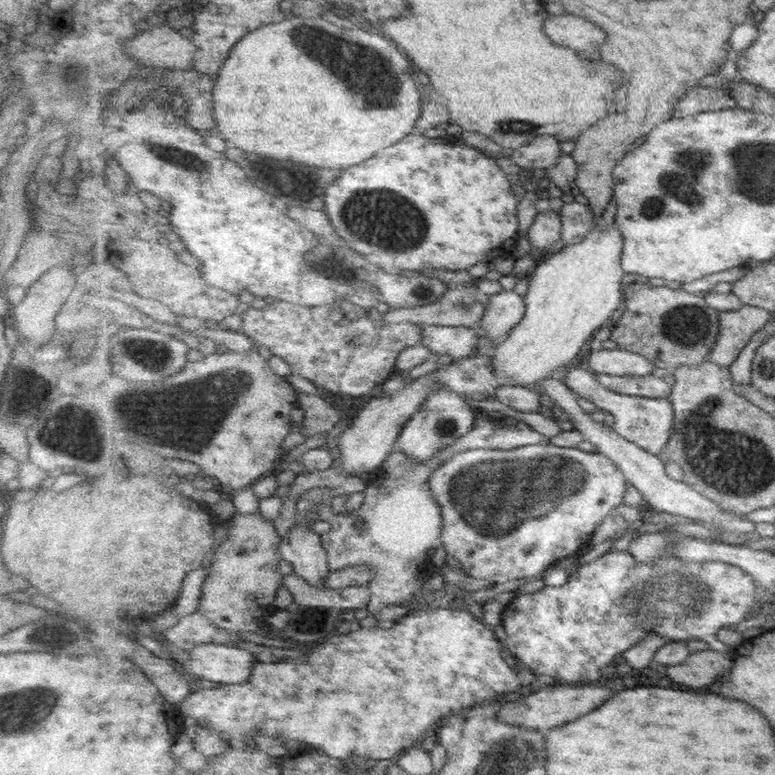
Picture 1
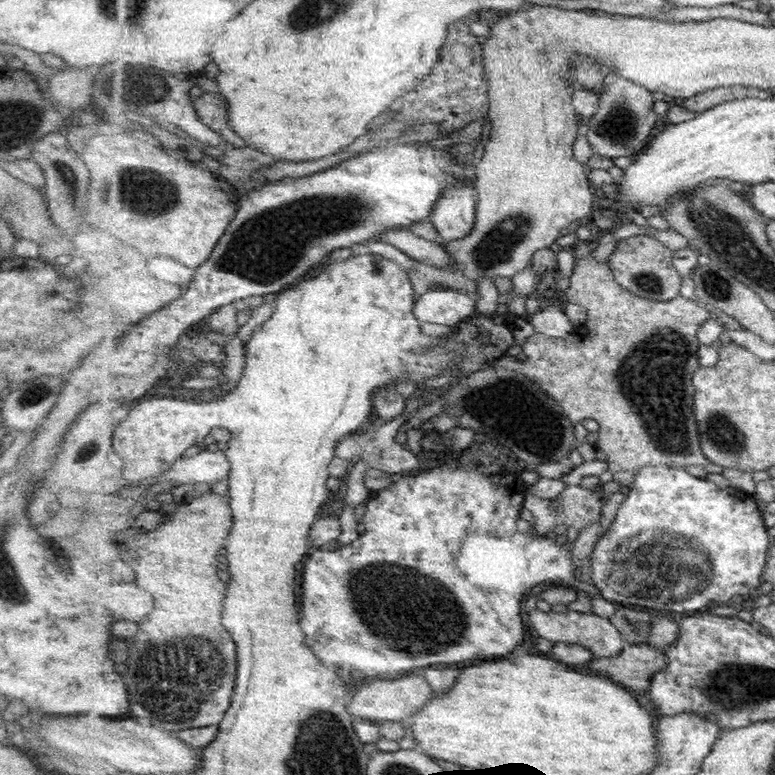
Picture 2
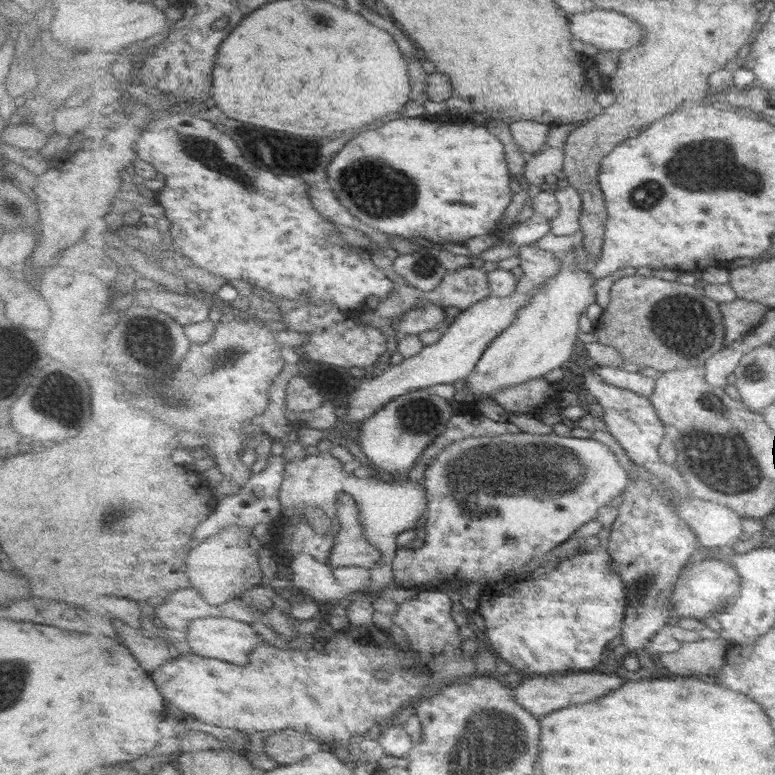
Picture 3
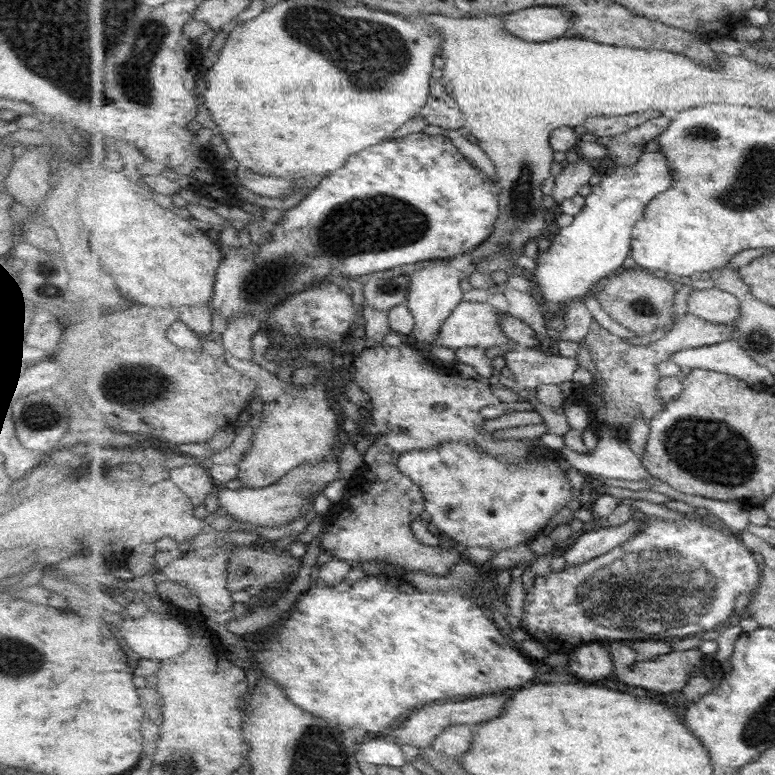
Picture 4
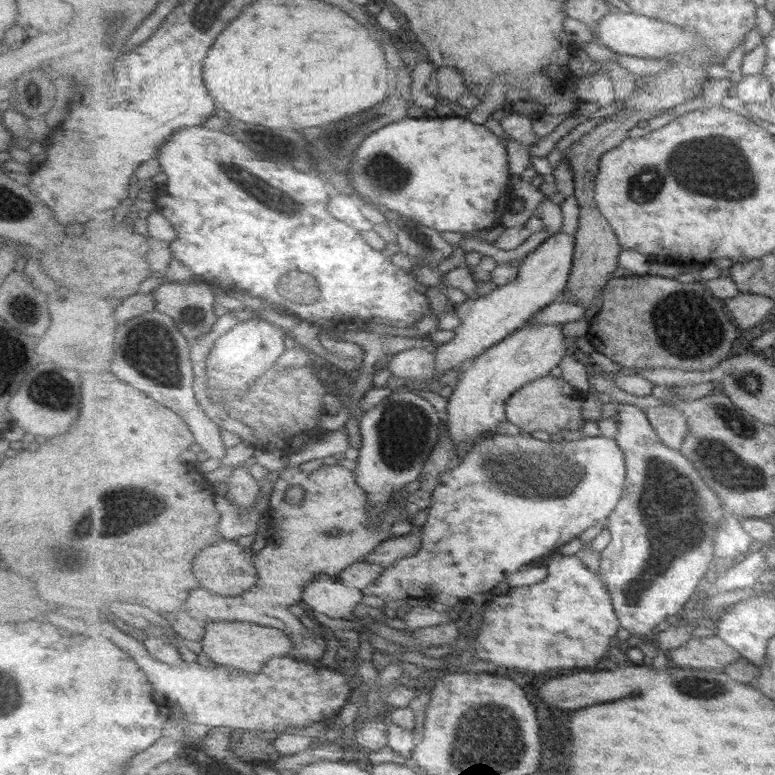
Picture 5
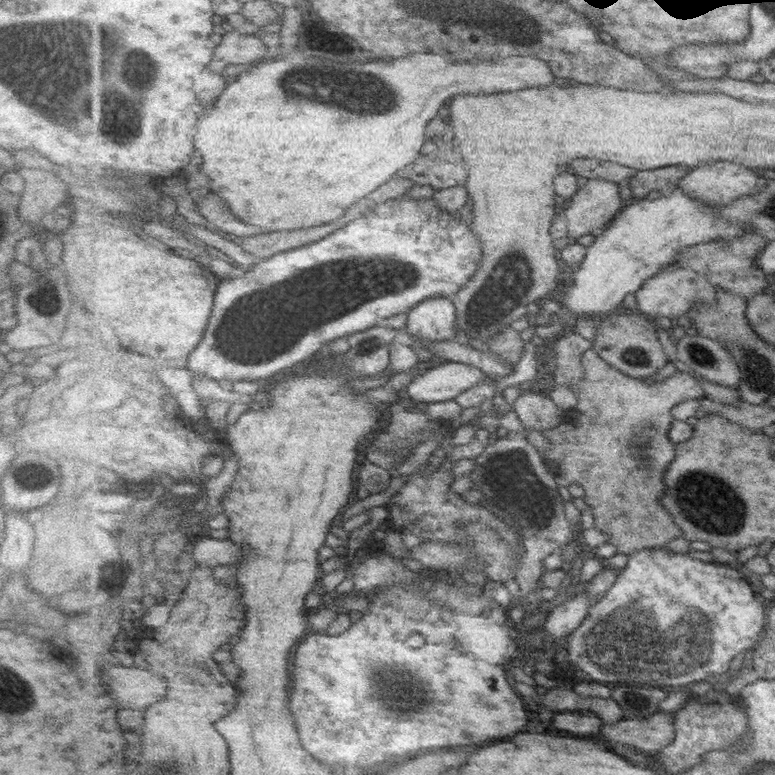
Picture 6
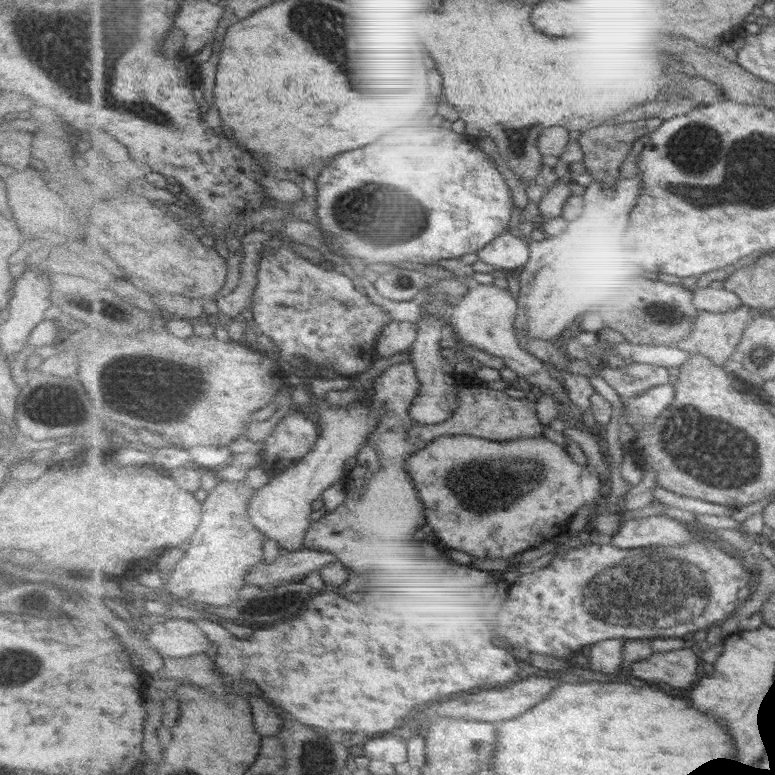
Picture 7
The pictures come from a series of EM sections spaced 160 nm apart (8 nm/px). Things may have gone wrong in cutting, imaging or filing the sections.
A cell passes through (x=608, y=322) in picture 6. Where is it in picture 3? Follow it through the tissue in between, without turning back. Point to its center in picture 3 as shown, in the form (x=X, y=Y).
(x=654, y=323)

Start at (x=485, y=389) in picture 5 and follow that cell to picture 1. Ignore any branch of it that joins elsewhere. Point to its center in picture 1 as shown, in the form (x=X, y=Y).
(x=572, y=294)

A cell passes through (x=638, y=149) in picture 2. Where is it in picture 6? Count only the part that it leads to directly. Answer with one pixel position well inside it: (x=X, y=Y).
(x=598, y=202)

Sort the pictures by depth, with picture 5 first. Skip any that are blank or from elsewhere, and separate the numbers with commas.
5, 3, 1, 7, 4, 6, 2

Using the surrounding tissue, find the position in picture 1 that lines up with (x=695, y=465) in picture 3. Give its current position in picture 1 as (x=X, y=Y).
(x=708, y=471)

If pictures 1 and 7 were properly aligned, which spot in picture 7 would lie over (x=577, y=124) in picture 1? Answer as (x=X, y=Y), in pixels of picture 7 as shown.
(x=577, y=114)

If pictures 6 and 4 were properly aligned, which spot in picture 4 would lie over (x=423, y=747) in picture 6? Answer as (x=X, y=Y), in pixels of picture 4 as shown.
(x=426, y=699)

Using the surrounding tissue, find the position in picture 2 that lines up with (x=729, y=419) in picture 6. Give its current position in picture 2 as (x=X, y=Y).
(x=743, y=348)

